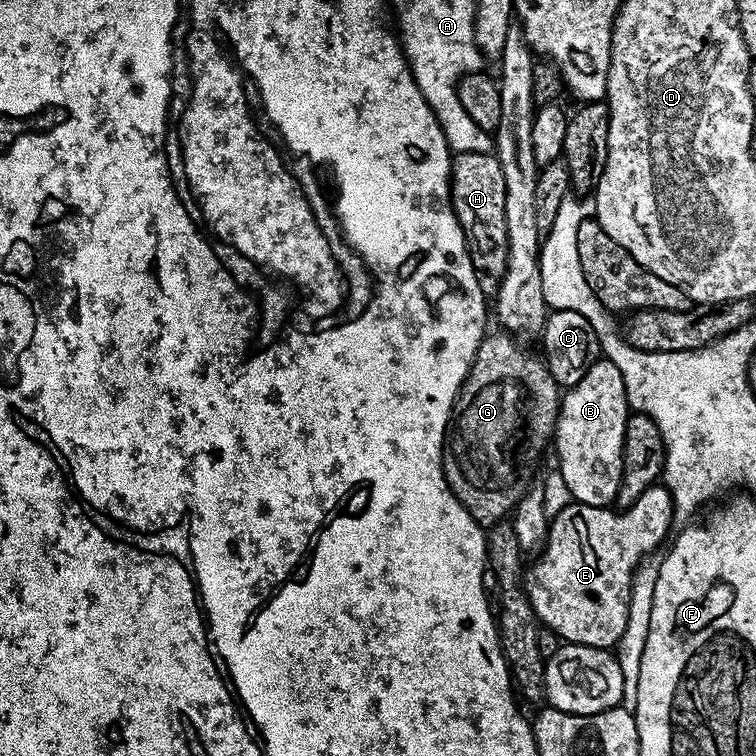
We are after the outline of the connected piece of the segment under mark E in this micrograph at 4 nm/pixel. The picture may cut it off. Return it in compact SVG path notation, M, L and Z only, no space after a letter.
M653 486L642 494L642 498L638 498L638 502L632 508L623 510L613 510L611 507L595 508L594 506L586 506L585 504L577 504L571 502L558 515L551 517L548 525L548 536L542 551L536 557L536 565L532 569L530 567L524 572L524 592L529 598L530 604L534 608L534 614L537 616L539 623L543 627L554 630L560 635L561 641L569 644L581 644L582 646L590 646L591 648L602 648L605 650L615 649L616 643L622 638L622 634L626 630L628 615L630 614L630 590L632 589L632 579L636 573L636 569L640 567L645 558L653 555L652 551L663 542L667 541L668 527L674 524L674 513L672 510L672 496L667 488L663 486Z

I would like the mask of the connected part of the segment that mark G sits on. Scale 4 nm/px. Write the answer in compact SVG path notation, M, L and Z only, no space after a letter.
M496 330L496 333L485 335L484 340L478 346L478 350L472 359L470 370L466 374L466 378L462 382L462 386L456 395L456 401L452 407L452 417L448 420L448 431L444 433L444 477L448 483L448 489L458 498L458 502L462 502L462 506L466 506L468 513L477 520L481 526L491 526L505 519L516 507L516 504L524 496L524 491L528 487L530 481L529 474L523 472L520 467L527 462L528 456L528 431L532 431L532 448L536 452L540 452L544 448L544 443L553 439L556 430L556 419L560 413L560 397L562 389L560 385L554 382L554 378L550 374L550 370L544 364L543 359L527 356L522 349L519 348L517 337L503 331Z

